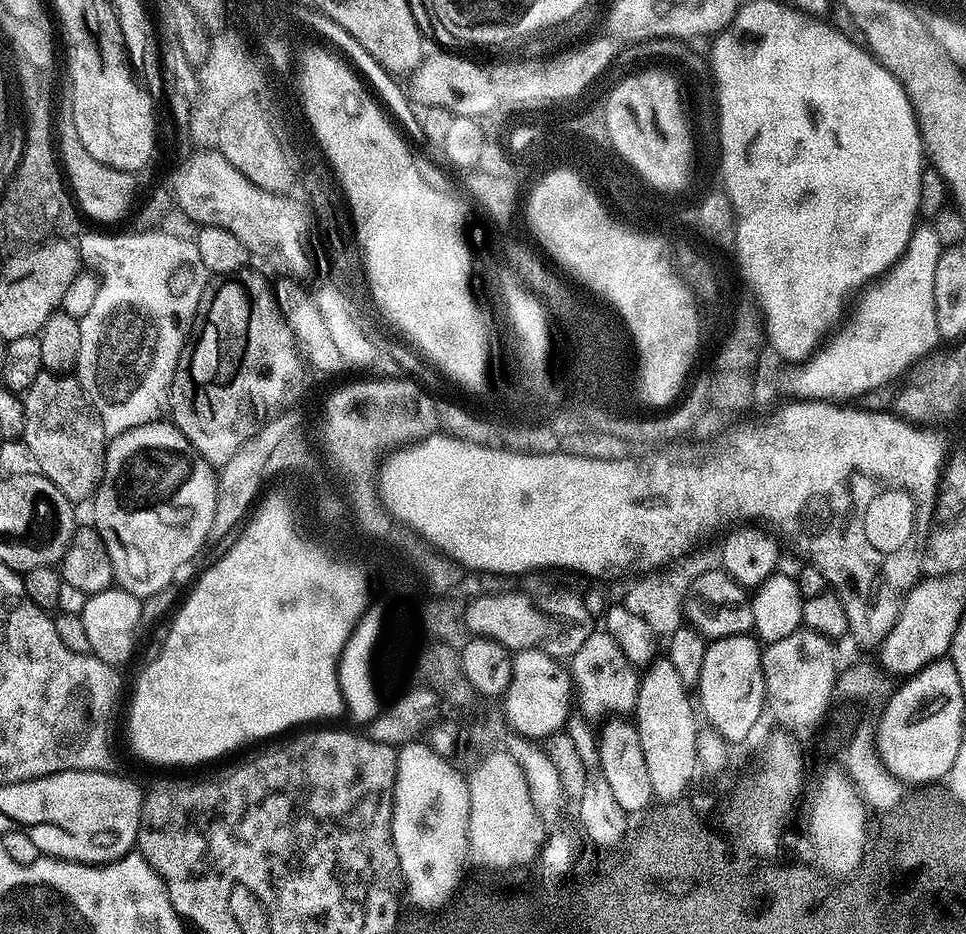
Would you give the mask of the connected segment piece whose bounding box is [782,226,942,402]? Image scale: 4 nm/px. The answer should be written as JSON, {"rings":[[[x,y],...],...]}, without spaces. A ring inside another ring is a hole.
{"rings":[[[917,226],[900,261],[859,293],[860,301],[848,320],[852,328],[842,329],[824,349],[787,369],[782,384],[788,387],[789,397],[852,402],[875,388],[899,381],[916,361],[930,355],[942,340],[934,306],[934,272],[941,251],[934,228]]]}

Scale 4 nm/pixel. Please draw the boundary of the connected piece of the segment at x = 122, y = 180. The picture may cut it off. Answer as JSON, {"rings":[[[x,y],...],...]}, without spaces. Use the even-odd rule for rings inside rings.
{"rings":[[[68,106],[58,112],[58,159],[74,203],[87,219],[89,216],[100,224],[116,224],[133,211],[132,199],[136,196],[137,177],[131,172],[123,172],[98,162],[98,158],[94,158],[94,154],[82,146],[82,138],[78,138],[78,126],[74,126],[74,114]]]}

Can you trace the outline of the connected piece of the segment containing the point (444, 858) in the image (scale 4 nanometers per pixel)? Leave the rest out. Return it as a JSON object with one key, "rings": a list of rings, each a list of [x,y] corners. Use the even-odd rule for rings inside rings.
{"rings":[[[424,742],[403,745],[396,758],[392,837],[398,859],[408,873],[412,896],[420,904],[437,905],[448,899],[464,858],[470,794],[465,773],[460,773],[456,766]]]}

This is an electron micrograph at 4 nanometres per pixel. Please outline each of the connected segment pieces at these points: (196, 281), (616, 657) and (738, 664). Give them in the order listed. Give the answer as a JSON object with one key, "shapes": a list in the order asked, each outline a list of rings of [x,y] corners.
{"shapes":[[[[164,230],[133,231],[132,236],[100,236],[86,248],[99,279],[97,296],[90,310],[80,318],[82,342],[78,350],[74,375],[84,387],[88,401],[99,416],[109,437],[122,434],[134,426],[154,424],[169,411],[168,391],[178,366],[180,351],[196,322],[198,302],[210,279],[202,258],[198,258],[195,239],[167,236]]],[[[594,630],[590,638],[578,646],[578,650],[570,657],[570,675],[579,715],[585,718],[624,718],[627,712],[629,715],[635,709],[640,689],[637,665],[632,664],[626,654],[622,654],[618,642],[614,642],[608,631]]],[[[752,634],[723,636],[721,640],[712,640],[704,649],[699,692],[699,711],[717,734],[732,740],[743,737],[749,724],[756,719],[757,708],[766,703],[761,641]]]]}

